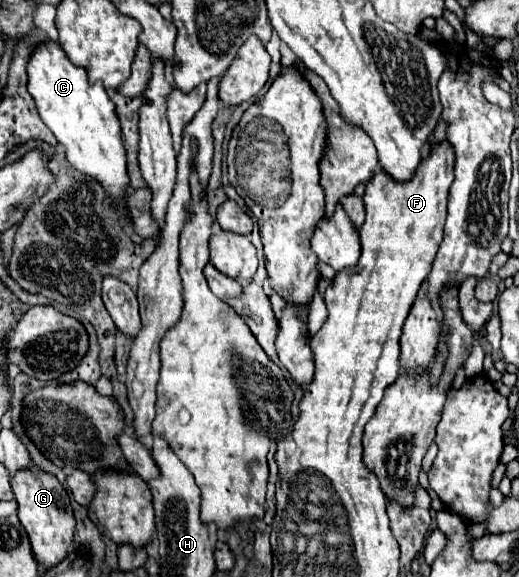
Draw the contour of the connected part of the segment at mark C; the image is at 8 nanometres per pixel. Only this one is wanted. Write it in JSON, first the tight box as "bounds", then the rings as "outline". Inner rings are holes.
{"bounds":[27,41,133,229],"outline":[[[49,41],[43,43],[35,49],[35,53],[31,55],[31,61],[27,65],[27,73],[29,73],[29,93],[37,103],[37,111],[43,119],[43,123],[53,131],[53,135],[57,137],[57,141],[65,147],[65,155],[67,161],[81,173],[85,173],[87,177],[93,177],[107,193],[107,199],[121,223],[123,229],[133,227],[133,221],[129,219],[129,207],[125,203],[125,199],[129,197],[129,173],[127,173],[127,151],[123,145],[123,137],[121,137],[121,123],[119,117],[115,113],[115,105],[113,101],[107,97],[105,87],[101,83],[91,85],[87,79],[87,71],[81,67],[75,67],[65,51],[59,47],[57,41]]]}

